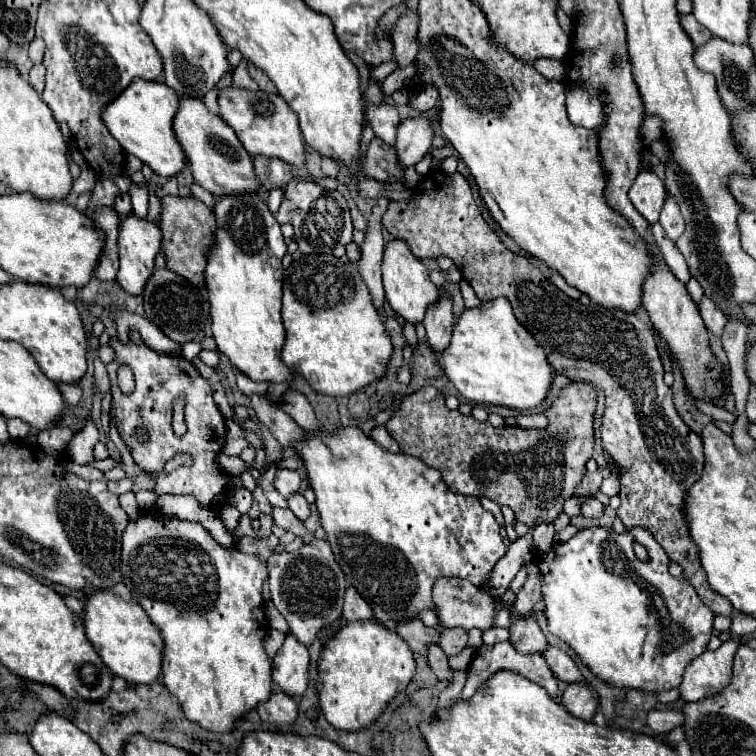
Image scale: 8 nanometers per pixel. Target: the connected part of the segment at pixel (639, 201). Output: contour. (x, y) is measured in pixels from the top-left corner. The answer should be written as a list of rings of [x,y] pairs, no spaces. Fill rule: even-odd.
[[[640,170],[634,184],[628,190],[628,198],[634,204],[634,208],[650,222],[658,222],[658,214],[662,210],[666,188],[662,180],[652,170]]]

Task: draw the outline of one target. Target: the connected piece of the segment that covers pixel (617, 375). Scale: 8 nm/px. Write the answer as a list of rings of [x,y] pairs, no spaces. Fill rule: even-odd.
[[[430,170],[426,176],[422,176],[418,188],[412,192],[408,200],[390,202],[386,214],[384,214],[384,228],[394,236],[408,242],[410,250],[418,258],[438,258],[448,256],[456,262],[462,276],[470,282],[476,296],[480,300],[494,300],[498,296],[508,298],[508,302],[514,308],[514,314],[518,322],[534,336],[538,342],[542,342],[542,348],[546,350],[546,358],[550,366],[564,374],[570,380],[590,380],[606,394],[606,410],[602,418],[602,444],[604,450],[612,456],[612,460],[622,468],[620,470],[620,498],[622,504],[618,508],[618,518],[624,522],[624,526],[642,526],[652,532],[656,542],[664,548],[668,558],[684,568],[684,578],[696,588],[702,602],[718,616],[732,616],[730,602],[716,594],[702,572],[698,550],[694,542],[688,536],[684,516],[682,516],[682,502],[690,486],[700,478],[704,468],[704,454],[702,454],[702,438],[692,432],[684,420],[678,416],[672,404],[672,392],[664,384],[662,374],[662,360],[656,350],[656,342],[652,336],[652,328],[648,322],[642,322],[638,316],[630,312],[622,312],[618,308],[606,310],[600,304],[578,304],[570,300],[562,290],[558,290],[536,266],[530,264],[530,260],[512,254],[502,240],[496,236],[496,232],[486,224],[482,218],[468,182],[460,172],[446,174],[442,170]],[[566,348],[582,348],[582,352],[572,352]]]

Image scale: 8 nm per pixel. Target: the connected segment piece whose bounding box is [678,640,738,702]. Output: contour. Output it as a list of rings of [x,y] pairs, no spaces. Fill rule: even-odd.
[[[724,642],[716,652],[704,652],[686,666],[682,682],[678,686],[680,700],[696,702],[700,698],[712,696],[730,682],[732,658],[738,642]]]

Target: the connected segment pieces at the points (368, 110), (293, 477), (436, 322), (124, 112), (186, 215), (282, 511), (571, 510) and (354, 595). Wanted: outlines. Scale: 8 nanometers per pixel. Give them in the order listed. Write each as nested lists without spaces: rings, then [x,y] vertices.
[[[366,100],[364,102],[364,116],[366,116],[366,124],[372,126],[374,134],[380,140],[384,140],[388,144],[394,142],[400,118],[398,118],[398,112],[396,112],[396,108],[392,104],[386,104],[386,102],[370,104]]]
[[[284,468],[276,470],[274,486],[276,486],[276,490],[278,490],[282,496],[294,494],[294,492],[300,488],[300,482],[302,482],[302,478],[300,478],[298,472],[294,472],[294,470],[284,470]]]
[[[442,290],[442,298],[438,298],[438,302],[430,306],[430,310],[426,310],[422,324],[426,328],[428,344],[434,352],[436,350],[440,352],[450,344],[454,314],[452,314],[452,296],[446,290]]]
[[[134,80],[114,102],[102,106],[100,118],[106,124],[108,132],[120,142],[120,146],[128,154],[134,154],[136,158],[146,162],[160,176],[174,176],[182,170],[186,162],[184,152],[180,150],[180,144],[176,142],[172,132],[172,118],[176,108],[178,94],[164,82]]]
[[[192,194],[186,198],[180,196],[164,196],[160,200],[160,230],[162,230],[162,252],[166,256],[168,270],[178,272],[178,276],[186,278],[194,286],[204,286],[204,266],[206,266],[206,248],[214,230],[214,214],[208,206],[204,206]]]
[[[272,508],[272,518],[274,518],[274,524],[278,524],[280,528],[284,528],[284,530],[290,530],[290,532],[294,532],[298,538],[302,538],[304,542],[312,542],[314,538],[312,538],[312,532],[308,532],[304,526],[302,526],[302,522],[290,512],[290,510],[286,510],[286,508]]]
[[[585,493],[580,497],[571,497],[564,501],[563,503],[563,512],[569,517],[578,516],[580,514],[580,500],[592,496],[591,493]]]
[[[348,588],[346,590],[346,598],[344,598],[342,616],[348,622],[352,622],[352,620],[366,620],[366,618],[372,618],[372,610],[370,610],[370,604],[358,594],[358,590]]]

